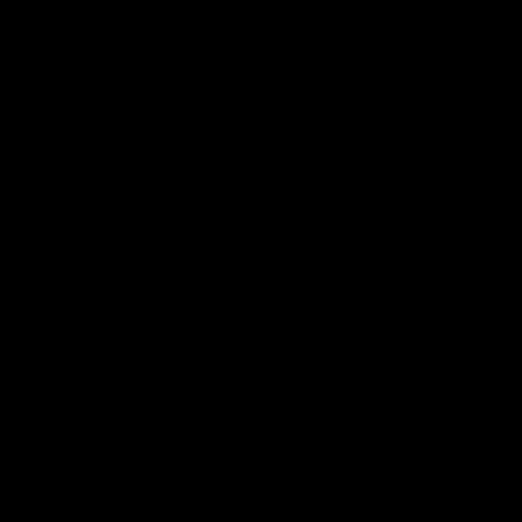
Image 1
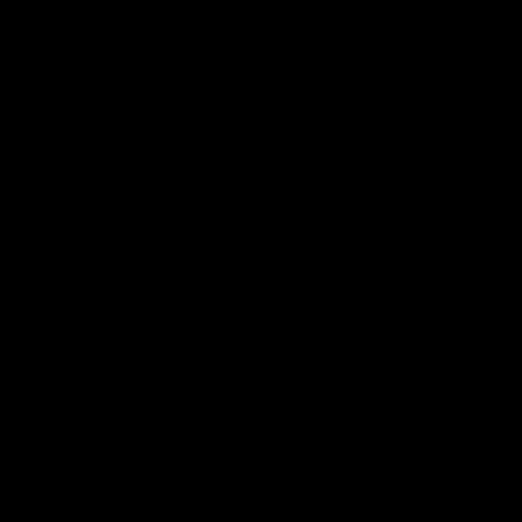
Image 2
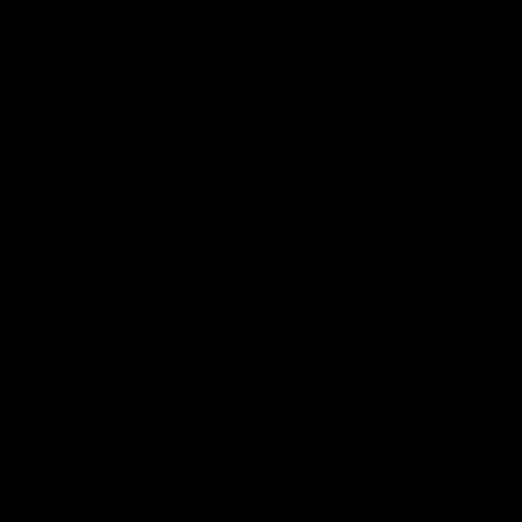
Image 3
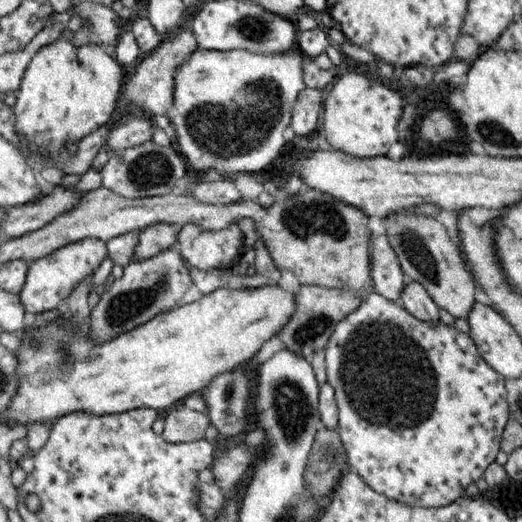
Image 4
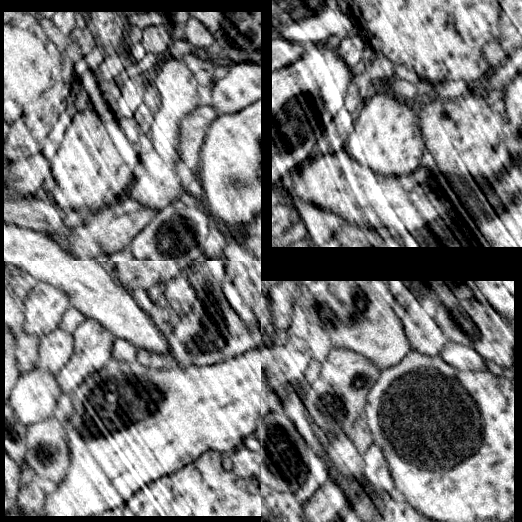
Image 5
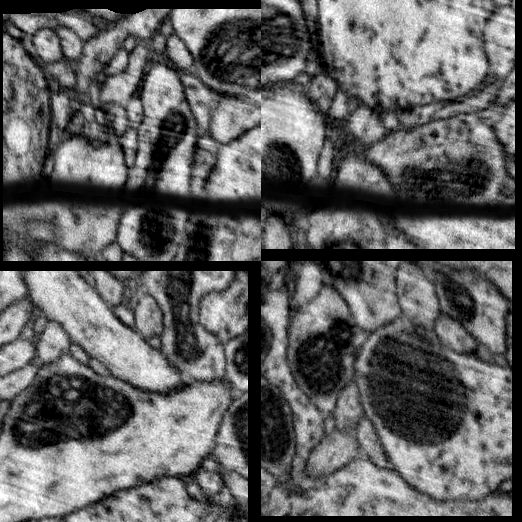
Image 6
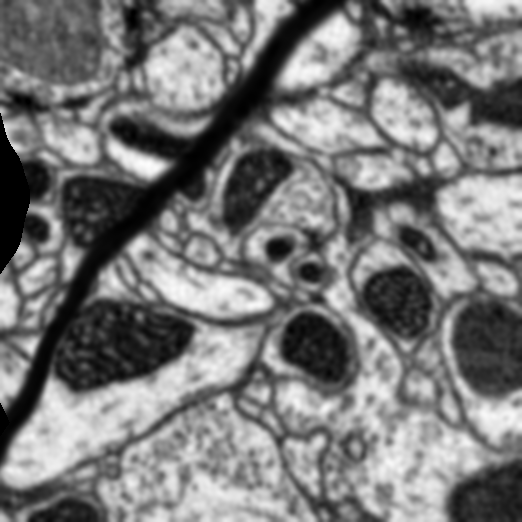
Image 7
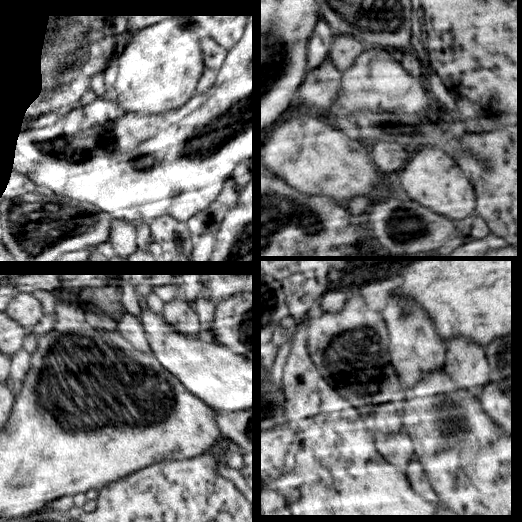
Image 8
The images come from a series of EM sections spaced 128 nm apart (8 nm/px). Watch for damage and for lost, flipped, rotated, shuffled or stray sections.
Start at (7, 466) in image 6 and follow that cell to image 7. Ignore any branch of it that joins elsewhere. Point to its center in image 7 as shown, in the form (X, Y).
(120, 368)

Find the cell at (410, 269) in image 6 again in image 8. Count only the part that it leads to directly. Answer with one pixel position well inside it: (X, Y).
(465, 363)

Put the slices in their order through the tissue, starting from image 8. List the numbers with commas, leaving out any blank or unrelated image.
8, 7, 6, 5, 4

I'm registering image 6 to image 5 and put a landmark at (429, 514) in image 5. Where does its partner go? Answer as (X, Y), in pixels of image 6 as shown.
(417, 493)

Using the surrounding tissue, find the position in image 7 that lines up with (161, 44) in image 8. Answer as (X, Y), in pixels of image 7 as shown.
(183, 31)

